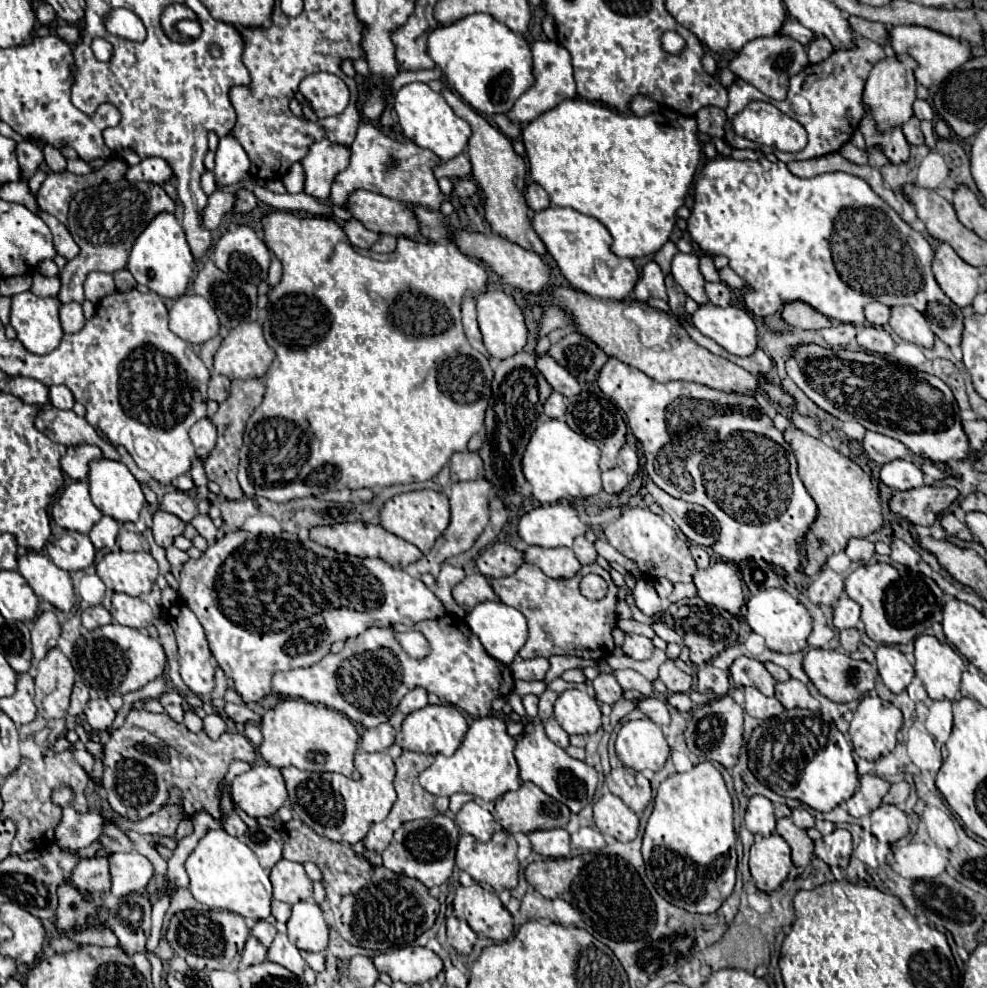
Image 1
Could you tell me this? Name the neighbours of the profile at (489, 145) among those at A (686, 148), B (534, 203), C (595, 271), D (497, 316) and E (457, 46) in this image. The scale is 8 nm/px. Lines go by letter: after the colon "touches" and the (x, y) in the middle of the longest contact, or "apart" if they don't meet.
A: touches (527, 169)
B: touches (524, 197)
C: touches (540, 238)
D: apart
E: touches (466, 102)

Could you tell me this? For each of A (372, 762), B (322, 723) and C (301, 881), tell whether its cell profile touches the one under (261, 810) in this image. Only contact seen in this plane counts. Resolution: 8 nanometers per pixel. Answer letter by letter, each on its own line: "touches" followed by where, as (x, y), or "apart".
A: touches (285, 786)
B: touches (270, 765)
C: apart

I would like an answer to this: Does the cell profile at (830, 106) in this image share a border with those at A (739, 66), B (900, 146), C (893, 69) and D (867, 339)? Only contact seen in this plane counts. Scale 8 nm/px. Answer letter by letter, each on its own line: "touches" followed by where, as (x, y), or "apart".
A: touches (760, 90)
B: touches (861, 118)
C: touches (866, 81)
D: apart

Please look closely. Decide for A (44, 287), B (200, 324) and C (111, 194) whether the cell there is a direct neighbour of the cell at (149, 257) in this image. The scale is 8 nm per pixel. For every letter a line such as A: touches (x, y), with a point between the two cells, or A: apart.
A: apart
B: touches (179, 296)
C: touches (142, 231)

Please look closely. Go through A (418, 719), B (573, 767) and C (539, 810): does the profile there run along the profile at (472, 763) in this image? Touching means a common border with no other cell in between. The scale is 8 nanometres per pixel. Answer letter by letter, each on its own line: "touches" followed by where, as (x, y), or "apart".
A: touches (458, 745)
B: touches (516, 760)
C: touches (508, 791)

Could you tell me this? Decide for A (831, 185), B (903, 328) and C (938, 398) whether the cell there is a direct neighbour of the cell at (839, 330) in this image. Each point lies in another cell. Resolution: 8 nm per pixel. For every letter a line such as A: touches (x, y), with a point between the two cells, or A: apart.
A: touches (847, 322)
B: apart
C: touches (833, 347)

